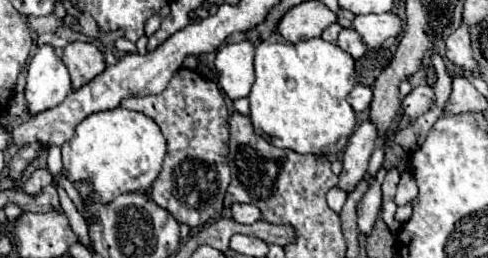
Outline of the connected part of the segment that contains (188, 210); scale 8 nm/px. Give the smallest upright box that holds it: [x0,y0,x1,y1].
[120,68,230,228]

